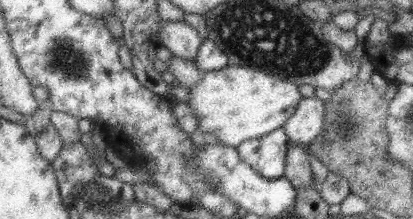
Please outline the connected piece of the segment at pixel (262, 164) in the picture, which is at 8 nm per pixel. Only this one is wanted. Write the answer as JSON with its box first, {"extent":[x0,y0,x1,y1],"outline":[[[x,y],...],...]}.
{"extent":[235,128,288,179],"outline":[[[278,128],[262,137],[247,139],[235,148],[242,162],[252,170],[266,179],[276,179],[283,176],[288,141],[284,130]]]}

